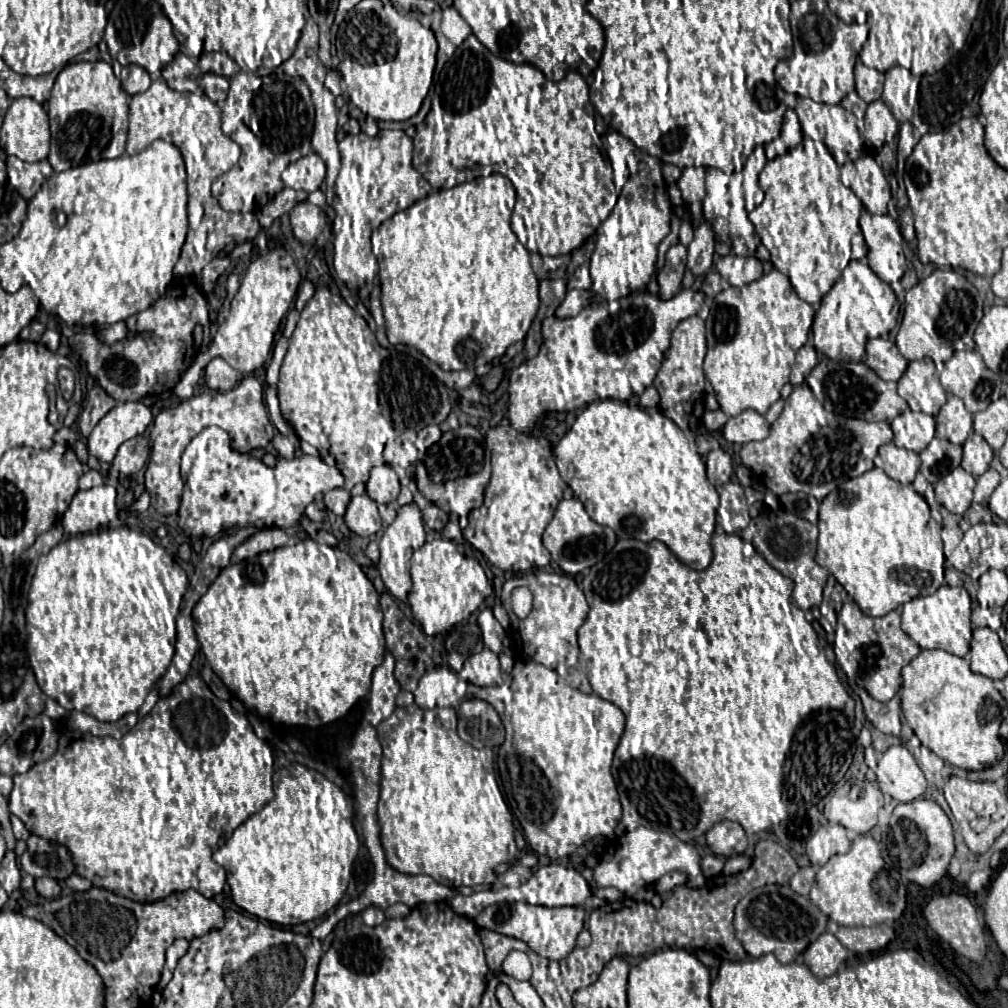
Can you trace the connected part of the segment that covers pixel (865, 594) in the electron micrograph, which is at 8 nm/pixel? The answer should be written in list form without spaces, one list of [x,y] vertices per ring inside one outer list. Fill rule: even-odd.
[[[874,467],[870,471],[866,471],[864,475],[856,477],[856,479],[850,479],[846,483],[842,483],[836,491],[832,491],[822,503],[820,503],[820,517],[818,517],[818,529],[820,529],[820,535],[818,535],[818,551],[816,551],[816,563],[822,565],[824,569],[828,569],[836,581],[848,591],[848,595],[858,603],[858,607],[862,609],[864,615],[870,615],[870,617],[884,617],[886,613],[898,609],[900,605],[908,603],[910,599],[914,597],[922,597],[922,595],[932,595],[934,591],[938,591],[942,585],[944,585],[944,551],[942,551],[942,537],[940,537],[940,531],[942,527],[932,521],[930,517],[930,507],[928,503],[924,501],[922,495],[918,495],[914,491],[912,485],[902,485],[894,479],[890,479],[882,469]]]

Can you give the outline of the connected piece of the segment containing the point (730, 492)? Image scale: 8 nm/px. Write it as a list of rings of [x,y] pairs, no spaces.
[[[730,481],[720,487],[720,509],[718,509],[716,521],[726,533],[736,533],[750,523],[746,497],[740,483]]]

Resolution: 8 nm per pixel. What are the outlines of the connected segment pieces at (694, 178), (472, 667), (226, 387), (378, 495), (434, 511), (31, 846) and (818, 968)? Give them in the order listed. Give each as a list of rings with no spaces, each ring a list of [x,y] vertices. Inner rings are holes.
[[[688,167],[678,179],[684,201],[690,205],[694,227],[702,221],[702,199],[704,199],[704,167]]]
[[[484,649],[470,659],[466,659],[462,671],[458,673],[460,679],[478,685],[478,687],[488,687],[496,685],[500,681],[500,663],[498,655],[494,655],[490,649]]]
[[[216,357],[206,365],[204,379],[212,391],[230,391],[238,383],[238,373],[224,359]]]
[[[388,465],[374,467],[372,473],[370,473],[370,479],[366,483],[366,493],[376,503],[396,501],[396,497],[400,493],[398,475]]]
[[[428,505],[426,509],[422,509],[422,517],[424,517],[424,523],[438,533],[444,529],[444,525],[448,521],[448,515],[442,509],[438,509],[436,505]]]
[[[30,835],[26,843],[28,849],[20,857],[20,865],[28,875],[52,877],[58,881],[64,881],[68,875],[72,875],[74,867],[66,849],[56,847],[38,835]]]
[[[822,933],[806,951],[804,963],[816,977],[828,977],[838,971],[838,967],[846,961],[848,949],[832,935]]]

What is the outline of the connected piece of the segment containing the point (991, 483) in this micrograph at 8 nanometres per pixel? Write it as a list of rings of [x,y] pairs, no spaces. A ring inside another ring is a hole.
[[[988,469],[984,475],[980,475],[980,477],[976,479],[974,503],[986,505],[988,499],[990,499],[990,495],[992,495],[994,489],[998,487],[998,483],[1000,483],[1000,475],[998,475],[998,471],[994,471],[994,469]]]

